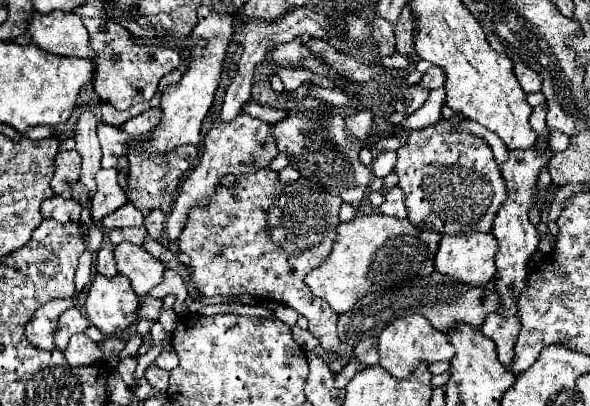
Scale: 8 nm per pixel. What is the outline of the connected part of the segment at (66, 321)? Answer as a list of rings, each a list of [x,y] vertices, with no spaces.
[[[70,308],[58,318],[58,328],[56,328],[56,346],[58,350],[64,350],[68,340],[74,334],[86,332],[88,330],[88,318],[80,312],[80,308]]]

